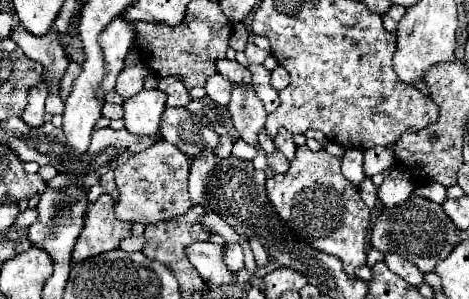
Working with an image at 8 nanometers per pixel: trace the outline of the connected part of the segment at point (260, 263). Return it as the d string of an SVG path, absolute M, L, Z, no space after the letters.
M253 236L253 238L249 239L249 244L253 250L254 257L257 263L258 268L262 268L266 266L268 263L269 255L265 248L263 248L263 244L257 236Z

